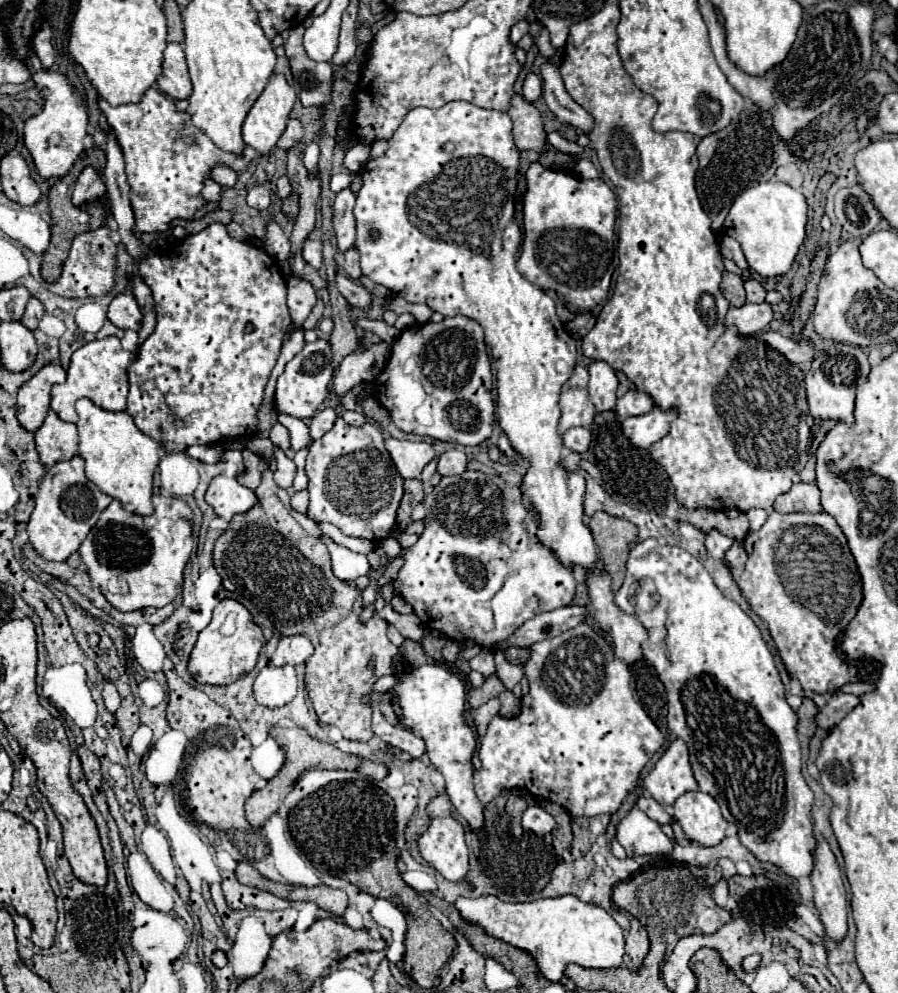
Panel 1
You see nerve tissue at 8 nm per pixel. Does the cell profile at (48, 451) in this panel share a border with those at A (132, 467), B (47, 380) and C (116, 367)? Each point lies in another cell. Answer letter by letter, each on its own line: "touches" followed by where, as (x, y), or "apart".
A: touches (78, 438)
B: touches (43, 420)
C: touches (61, 418)

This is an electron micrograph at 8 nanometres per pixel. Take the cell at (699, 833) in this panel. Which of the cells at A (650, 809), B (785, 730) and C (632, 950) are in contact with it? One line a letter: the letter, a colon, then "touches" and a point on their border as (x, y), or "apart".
A: touches (671, 814)
B: touches (717, 803)
C: apart

